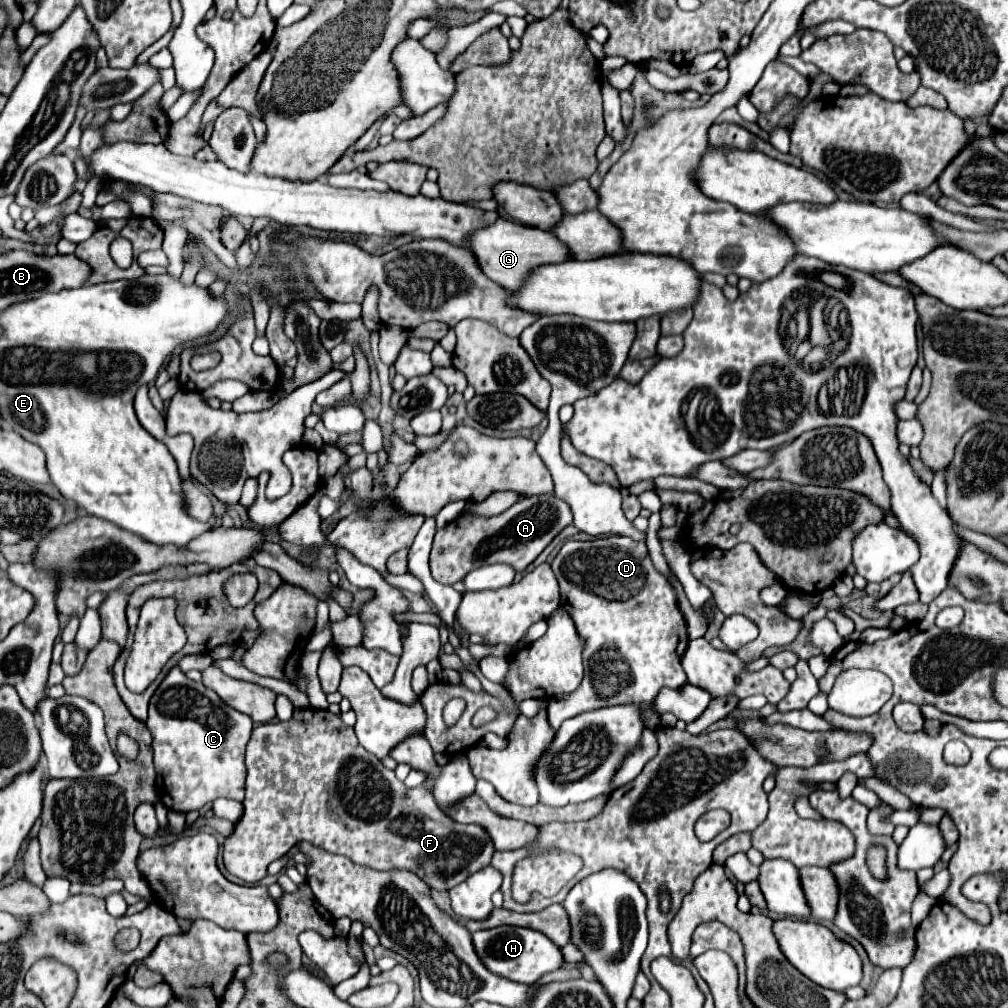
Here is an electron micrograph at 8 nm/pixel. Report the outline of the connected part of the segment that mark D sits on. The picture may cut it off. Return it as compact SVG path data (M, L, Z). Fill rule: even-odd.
M606 536L590 542L566 542L552 562L552 570L560 582L562 608L572 616L578 636L584 640L582 660L586 668L584 678L576 692L562 694L548 700L550 728L558 730L560 724L580 712L614 706L614 704L652 704L660 688L680 688L686 684L686 672L680 664L688 648L686 622L678 610L676 596L668 580L654 568L646 544L630 540L628 536Z

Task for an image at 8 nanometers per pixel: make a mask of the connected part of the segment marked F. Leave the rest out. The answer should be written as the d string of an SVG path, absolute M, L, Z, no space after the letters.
M296 710L288 722L256 726L246 748L246 768L244 814L226 838L222 858L226 870L248 884L260 882L266 876L266 868L288 854L300 840L332 854L348 856L350 860L368 864L376 870L410 870L434 890L454 888L454 884L460 882L460 870L470 870L470 864L490 864L494 854L492 840L482 826L460 824L440 812L434 794L430 792L430 780L416 788L406 788L392 770L384 768L378 758L358 744L352 728L328 710Z

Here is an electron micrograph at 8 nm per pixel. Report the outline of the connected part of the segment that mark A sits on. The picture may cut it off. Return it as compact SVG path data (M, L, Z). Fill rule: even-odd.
M554 494L520 498L512 508L492 518L470 516L464 512L436 532L432 544L432 576L440 584L454 584L468 572L496 562L506 562L522 572L568 524L572 524L570 506Z

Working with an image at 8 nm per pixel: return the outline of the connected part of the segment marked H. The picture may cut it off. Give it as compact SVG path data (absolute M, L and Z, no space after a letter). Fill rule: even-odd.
M498 926L490 930L478 930L472 934L474 950L478 952L482 964L490 968L496 976L506 980L514 980L520 984L534 984L542 974L558 970L564 962L556 944L552 944L542 932L530 928L516 928L516 926Z

